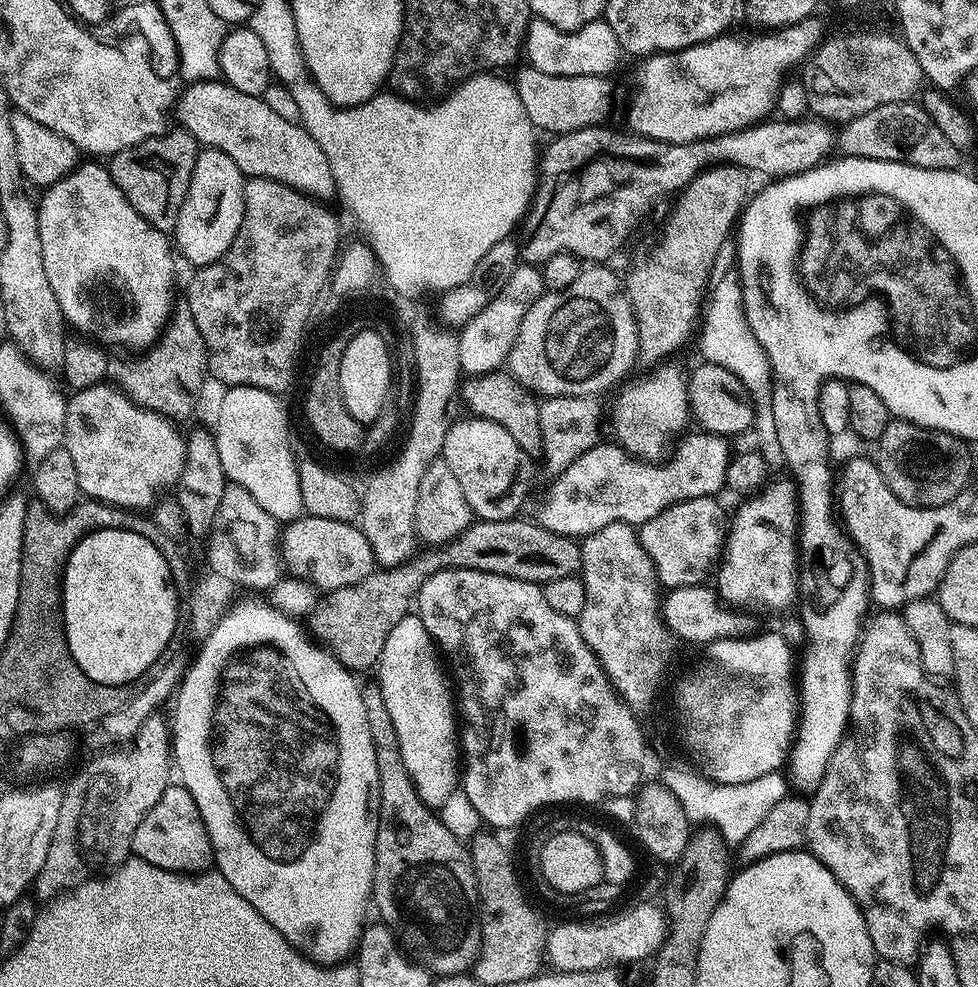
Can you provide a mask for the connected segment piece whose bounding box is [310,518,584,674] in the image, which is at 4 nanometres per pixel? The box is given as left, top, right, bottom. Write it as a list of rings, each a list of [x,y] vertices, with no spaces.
[[[477,519],[449,544],[428,546],[423,550],[417,551],[404,564],[373,570],[354,586],[329,591],[312,611],[310,623],[321,636],[317,637],[327,645],[333,657],[341,660],[353,673],[360,674],[363,668],[371,664],[373,667],[379,661],[390,630],[413,611],[416,595],[422,590],[426,578],[442,570],[482,570],[543,586],[554,582],[554,578],[579,577],[584,567],[580,544],[573,537],[554,534],[535,519]]]

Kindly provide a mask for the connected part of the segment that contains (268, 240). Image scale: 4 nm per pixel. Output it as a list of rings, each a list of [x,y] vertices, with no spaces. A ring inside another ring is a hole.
[[[252,178],[245,183],[244,186],[244,217],[242,218],[242,226],[238,230],[238,234],[234,238],[234,242],[230,242],[230,250],[226,250],[226,254],[222,254],[222,258],[218,258],[213,264],[206,264],[195,269],[196,272],[192,276],[192,281],[188,284],[188,297],[186,297],[186,303],[190,314],[194,314],[194,323],[198,325],[198,334],[202,334],[202,342],[204,343],[204,348],[208,351],[208,371],[210,373],[211,379],[221,380],[224,386],[234,386],[234,387],[257,387],[258,390],[270,391],[273,394],[284,394],[288,390],[285,388],[284,384],[287,384],[288,376],[291,376],[291,361],[293,348],[296,345],[296,338],[300,334],[300,327],[306,326],[310,323],[312,307],[316,304],[316,299],[320,296],[320,291],[325,291],[326,285],[329,283],[329,279],[333,273],[334,265],[338,260],[338,249],[341,247],[340,244],[340,220],[327,208],[324,204],[319,204],[317,197],[315,195],[302,192],[298,188],[291,188],[286,186],[282,182],[277,180],[267,180],[266,178]]]

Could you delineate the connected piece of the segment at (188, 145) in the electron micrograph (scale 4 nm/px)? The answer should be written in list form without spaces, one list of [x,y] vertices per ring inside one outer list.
[[[176,126],[149,140],[138,142],[121,152],[115,152],[107,161],[108,173],[114,178],[118,190],[126,194],[126,202],[142,214],[150,226],[165,234],[175,233],[178,210],[186,198],[190,186],[190,174],[194,174],[194,162],[198,158],[201,145],[183,128]]]

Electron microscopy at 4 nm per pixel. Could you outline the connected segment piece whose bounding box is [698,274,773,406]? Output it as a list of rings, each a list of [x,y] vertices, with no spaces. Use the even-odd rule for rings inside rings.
[[[731,274],[723,278],[722,282],[710,291],[706,307],[702,312],[702,327],[698,332],[698,340],[699,336],[700,352],[704,355],[701,357],[707,363],[726,366],[726,370],[738,374],[738,378],[751,393],[752,399],[757,405],[771,405],[773,378],[768,367],[768,359],[746,322],[740,282],[735,275]]]

